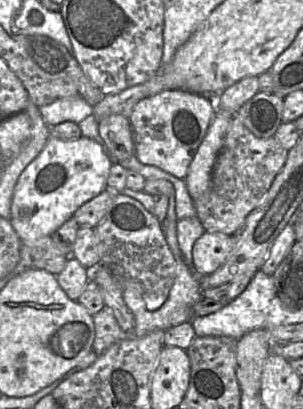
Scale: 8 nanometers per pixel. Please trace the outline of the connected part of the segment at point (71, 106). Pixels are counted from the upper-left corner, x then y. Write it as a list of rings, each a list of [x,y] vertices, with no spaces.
[[[80,96],[58,99],[49,105],[39,107],[39,110],[50,127],[66,121],[78,124],[93,113],[93,107]]]

